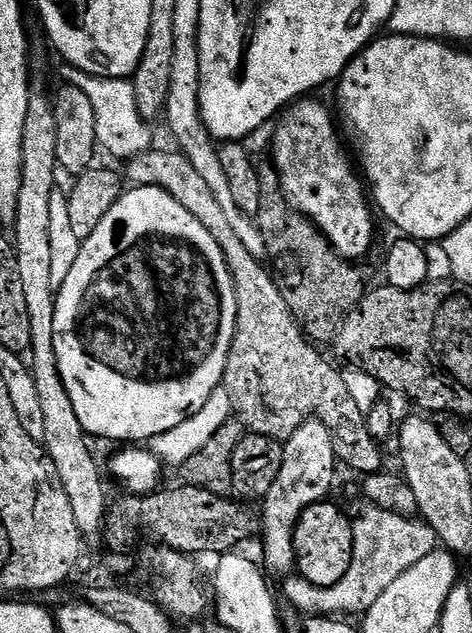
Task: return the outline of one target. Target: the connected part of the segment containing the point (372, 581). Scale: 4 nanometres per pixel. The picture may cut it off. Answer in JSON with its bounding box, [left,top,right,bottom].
[283,506,437,617]

